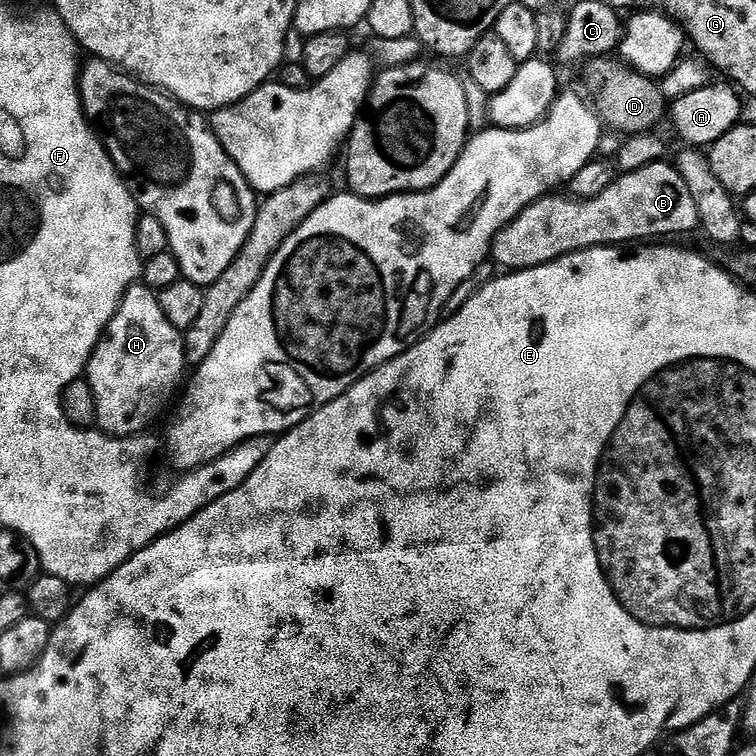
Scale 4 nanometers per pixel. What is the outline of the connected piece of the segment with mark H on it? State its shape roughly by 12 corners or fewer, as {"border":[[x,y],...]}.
{"border":[[143,283],[88,359],[96,424],[147,433],[177,399],[183,335]]}

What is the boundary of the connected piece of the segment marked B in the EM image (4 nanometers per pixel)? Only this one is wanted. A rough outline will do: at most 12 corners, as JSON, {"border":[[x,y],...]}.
{"border":[[668,162],[549,194],[492,239],[504,270],[696,232]]}

